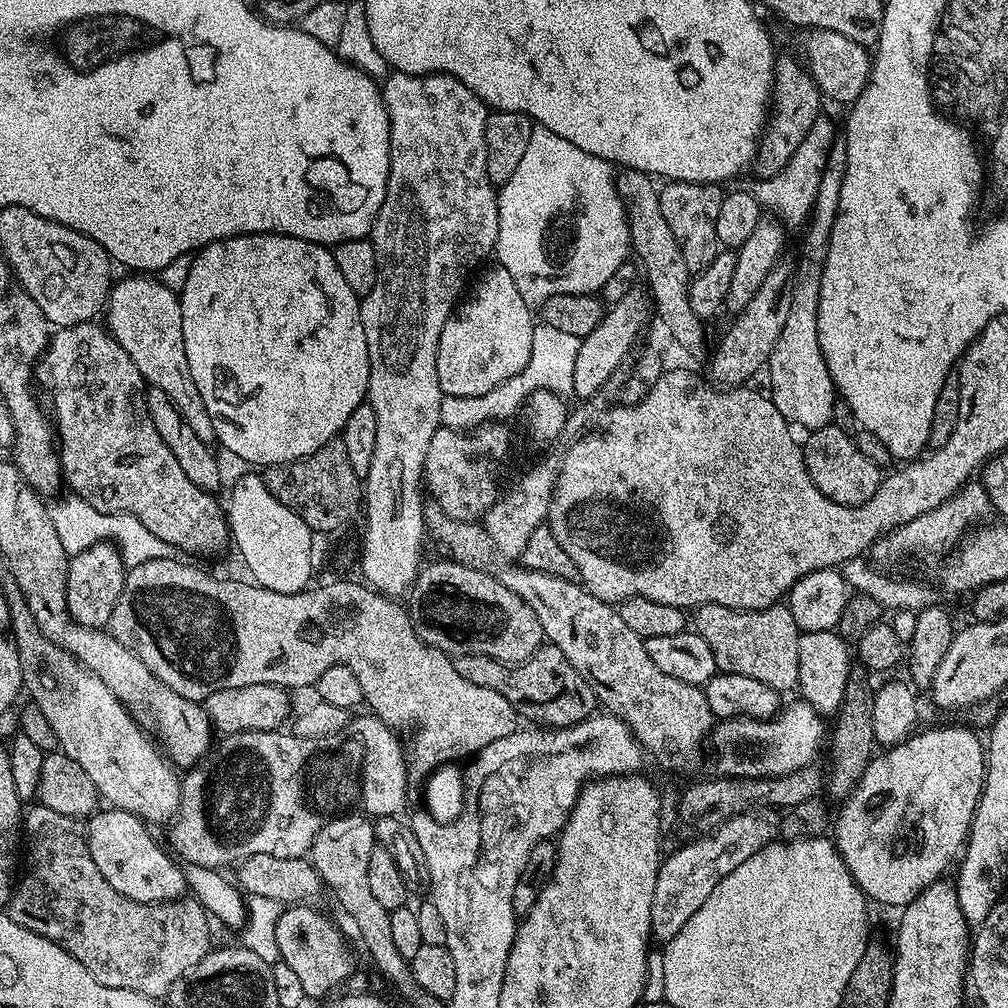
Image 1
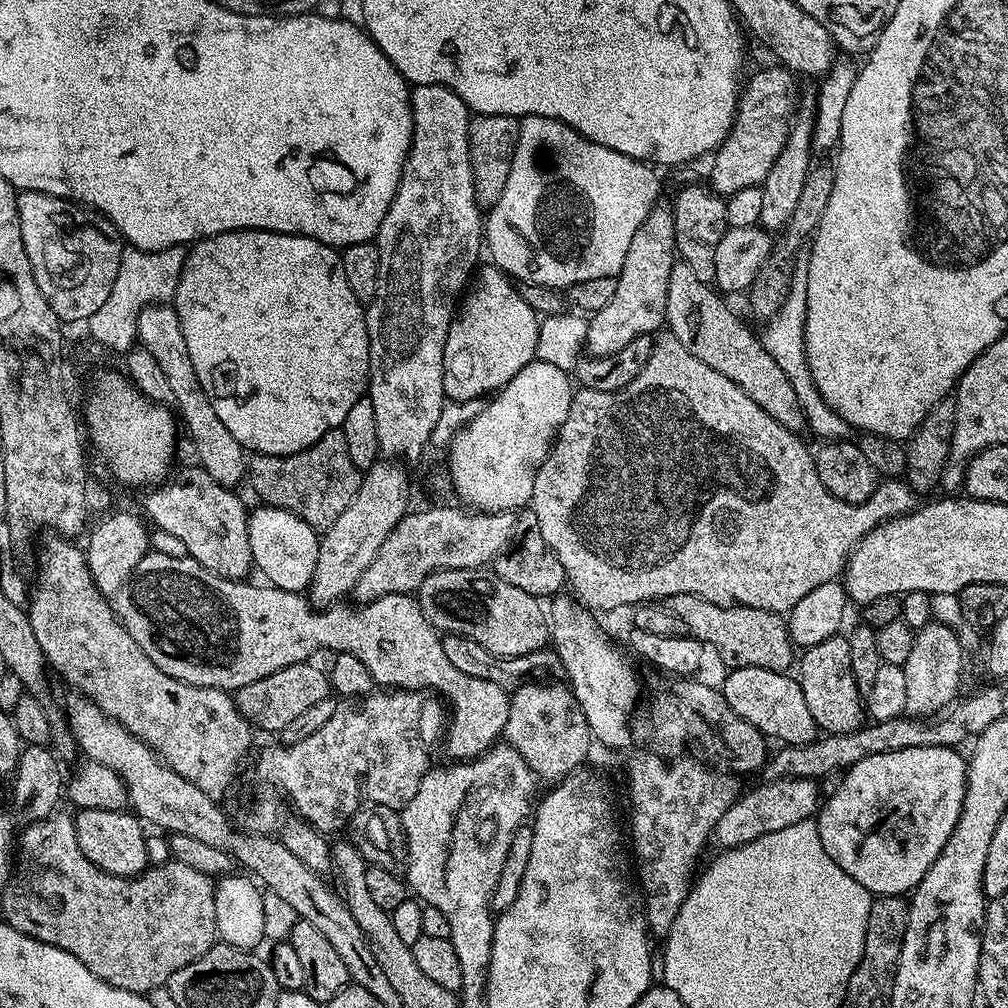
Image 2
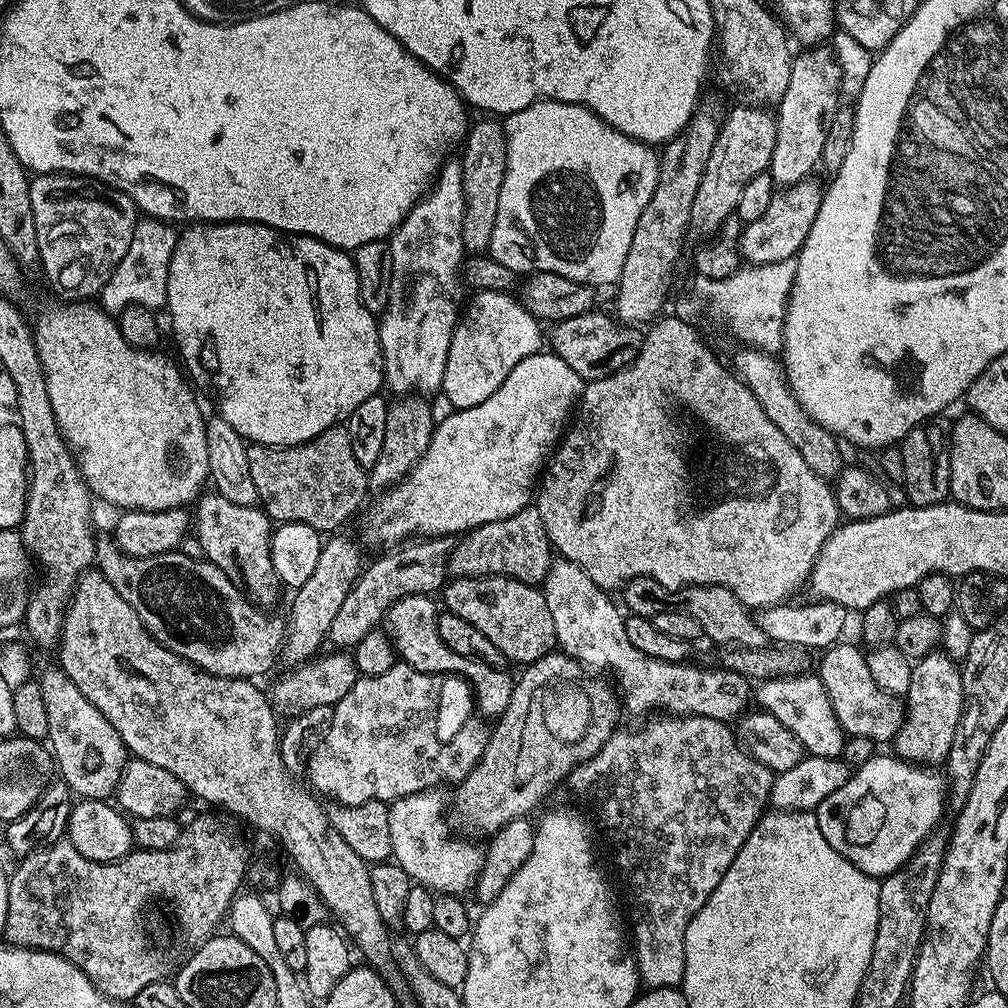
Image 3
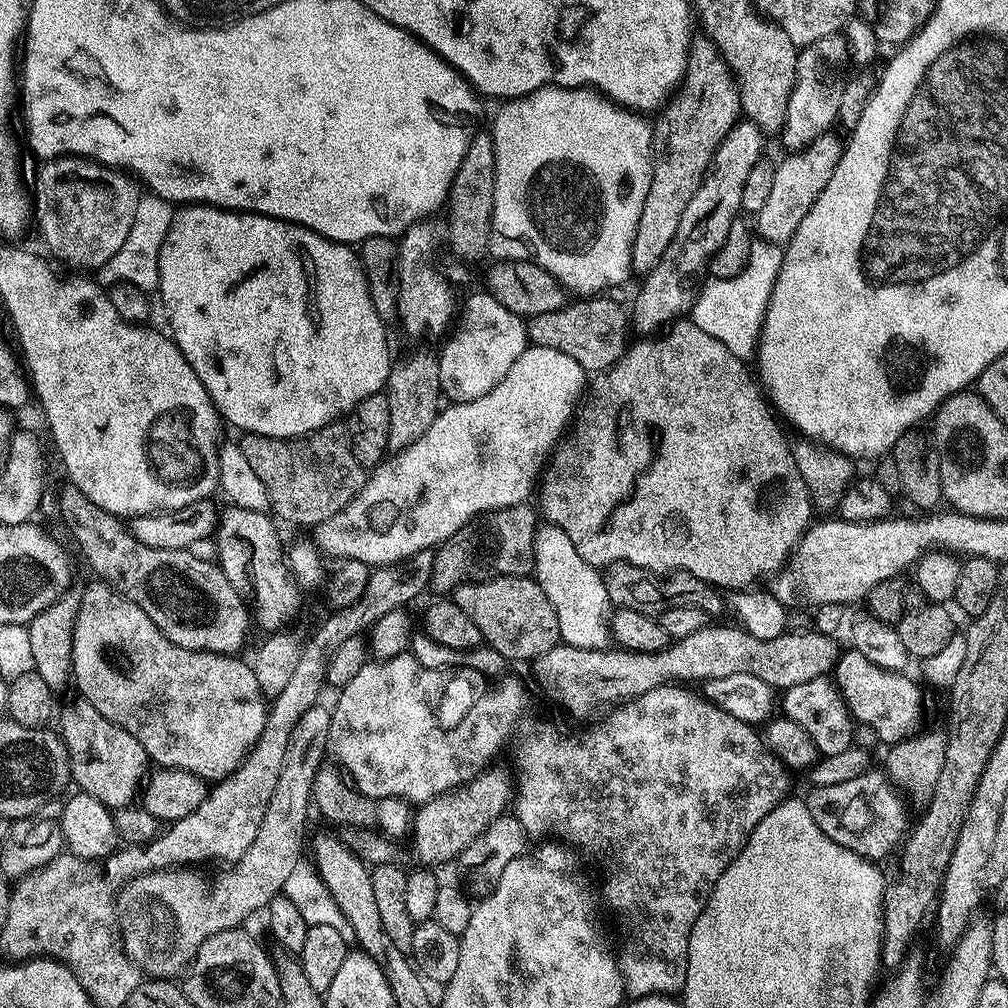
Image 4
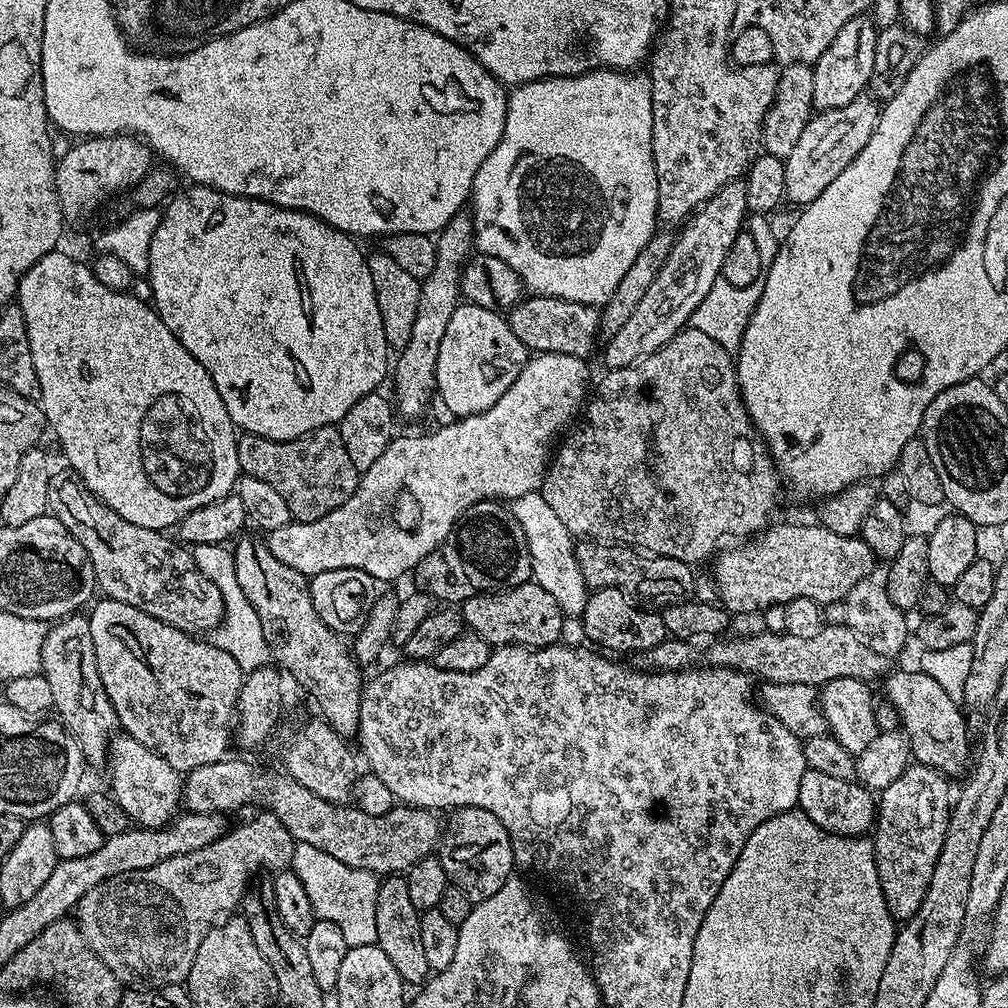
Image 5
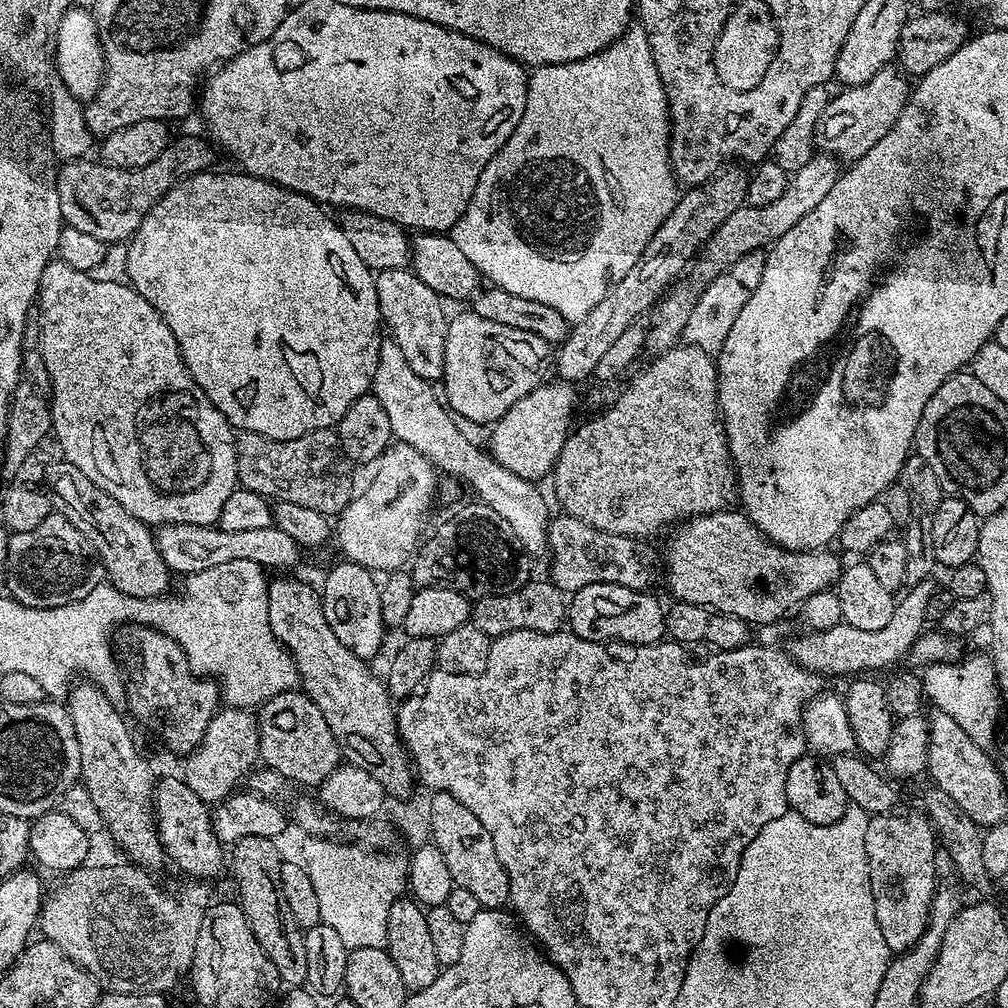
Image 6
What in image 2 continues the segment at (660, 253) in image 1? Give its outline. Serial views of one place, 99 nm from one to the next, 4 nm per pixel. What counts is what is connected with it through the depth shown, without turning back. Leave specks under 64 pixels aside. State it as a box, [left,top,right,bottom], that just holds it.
[666,262,806,434]

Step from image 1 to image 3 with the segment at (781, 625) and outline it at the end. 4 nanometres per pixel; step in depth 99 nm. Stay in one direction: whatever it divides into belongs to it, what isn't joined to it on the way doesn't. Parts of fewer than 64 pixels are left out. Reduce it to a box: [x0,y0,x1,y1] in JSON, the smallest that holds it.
[623,576,770,649]

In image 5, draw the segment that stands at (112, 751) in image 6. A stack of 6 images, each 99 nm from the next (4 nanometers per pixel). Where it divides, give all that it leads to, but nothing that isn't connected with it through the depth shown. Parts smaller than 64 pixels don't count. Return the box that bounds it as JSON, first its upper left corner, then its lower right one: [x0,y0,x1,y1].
[40,614,120,765]

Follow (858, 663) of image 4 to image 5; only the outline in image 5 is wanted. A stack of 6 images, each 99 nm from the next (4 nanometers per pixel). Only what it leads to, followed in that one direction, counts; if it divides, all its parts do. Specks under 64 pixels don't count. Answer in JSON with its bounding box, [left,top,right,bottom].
[884,670,970,778]

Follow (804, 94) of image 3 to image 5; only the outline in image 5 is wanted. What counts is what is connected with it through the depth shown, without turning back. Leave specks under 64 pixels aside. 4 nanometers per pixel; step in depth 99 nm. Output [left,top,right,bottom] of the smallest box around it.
[811,15,877,109]

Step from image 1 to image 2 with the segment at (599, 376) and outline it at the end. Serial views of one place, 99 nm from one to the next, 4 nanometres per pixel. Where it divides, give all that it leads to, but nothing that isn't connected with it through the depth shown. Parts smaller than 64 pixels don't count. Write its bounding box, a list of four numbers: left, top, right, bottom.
[586,202,677,358]

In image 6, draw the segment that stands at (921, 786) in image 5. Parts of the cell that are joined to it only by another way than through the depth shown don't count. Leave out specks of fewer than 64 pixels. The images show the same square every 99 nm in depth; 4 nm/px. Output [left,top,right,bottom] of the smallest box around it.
[866,812,938,954]

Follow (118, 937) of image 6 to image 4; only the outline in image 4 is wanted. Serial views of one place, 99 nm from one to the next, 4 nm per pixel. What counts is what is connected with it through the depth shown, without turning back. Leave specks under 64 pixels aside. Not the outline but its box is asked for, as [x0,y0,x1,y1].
[114,702,332,978]

